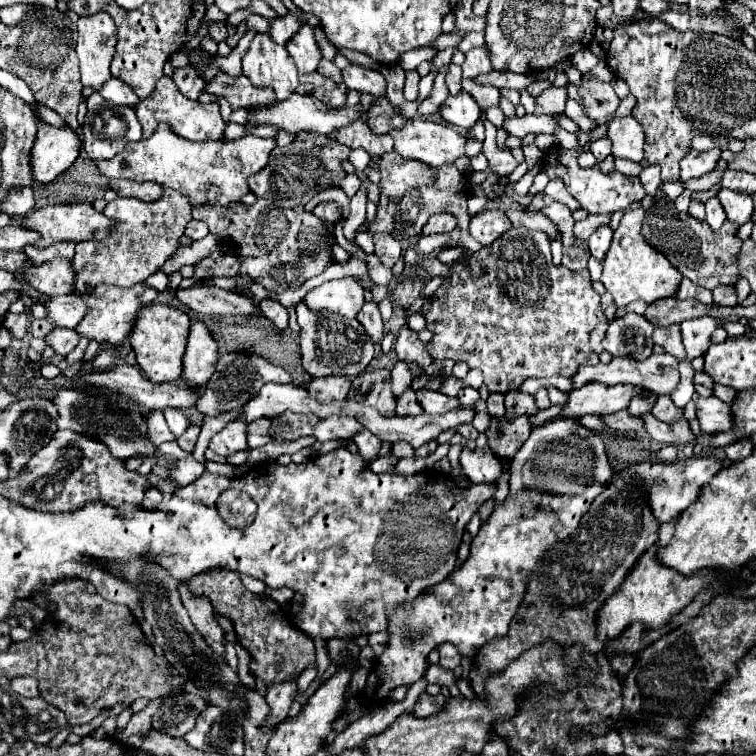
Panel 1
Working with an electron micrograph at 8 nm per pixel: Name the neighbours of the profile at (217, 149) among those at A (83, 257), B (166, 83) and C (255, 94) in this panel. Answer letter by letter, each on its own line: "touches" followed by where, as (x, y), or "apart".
A: touches (180, 193)
B: touches (179, 135)
C: apart

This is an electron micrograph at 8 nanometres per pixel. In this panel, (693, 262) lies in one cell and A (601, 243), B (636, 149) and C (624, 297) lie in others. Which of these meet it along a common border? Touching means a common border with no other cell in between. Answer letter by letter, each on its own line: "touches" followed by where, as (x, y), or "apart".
A: apart
B: apart
C: touches (657, 249)

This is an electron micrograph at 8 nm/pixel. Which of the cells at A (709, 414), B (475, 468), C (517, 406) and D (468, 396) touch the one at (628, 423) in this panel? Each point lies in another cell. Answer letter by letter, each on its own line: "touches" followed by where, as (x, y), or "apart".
A: apart
B: apart
C: apart
D: apart

